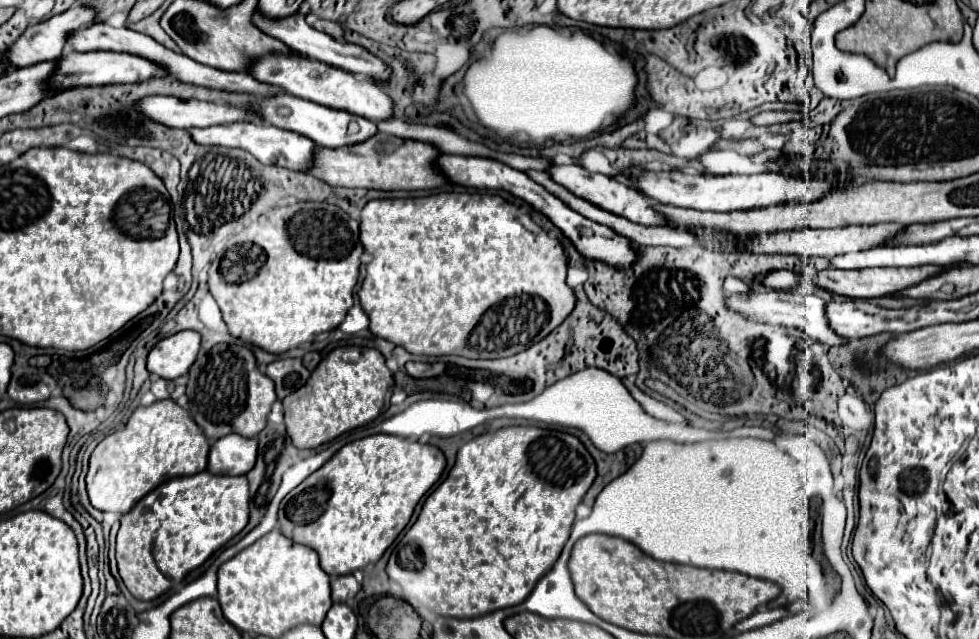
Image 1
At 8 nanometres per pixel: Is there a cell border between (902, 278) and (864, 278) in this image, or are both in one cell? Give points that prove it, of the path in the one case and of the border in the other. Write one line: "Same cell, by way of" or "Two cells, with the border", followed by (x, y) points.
Same cell, by way of (895, 276)

